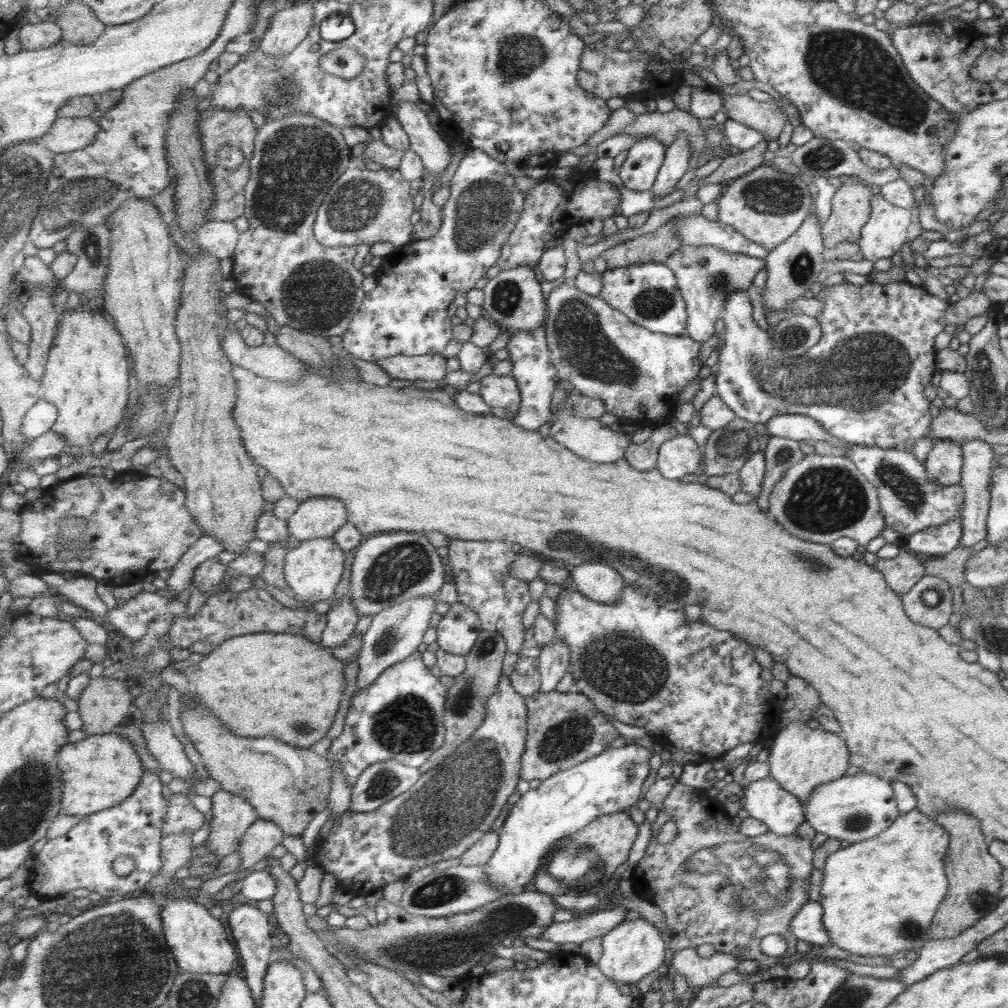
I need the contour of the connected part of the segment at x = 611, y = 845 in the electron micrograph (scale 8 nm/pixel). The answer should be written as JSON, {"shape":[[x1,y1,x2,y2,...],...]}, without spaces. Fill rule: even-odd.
{"shape":[[620,811,606,815,592,822,587,829,560,841,547,858,550,862,548,869,546,870,544,866,544,870,539,870,535,886,540,892,548,892,549,872,570,894,596,894,596,890,608,886,616,870,630,858,638,838,640,838,640,825,632,820,629,812]]}

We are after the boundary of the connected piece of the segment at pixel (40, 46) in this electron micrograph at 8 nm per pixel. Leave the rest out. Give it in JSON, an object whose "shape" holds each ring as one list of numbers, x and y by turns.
{"shape":[[47,19,44,23,23,25,20,28,22,50,44,50,64,42,64,29,60,23]]}

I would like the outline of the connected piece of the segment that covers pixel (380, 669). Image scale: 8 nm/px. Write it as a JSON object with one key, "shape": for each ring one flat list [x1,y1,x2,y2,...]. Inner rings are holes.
{"shape":[[435,595,407,600,375,616,370,630,363,636,364,646,361,652,360,676,357,687,359,692,374,685,391,666,406,661,415,652,423,650,424,638,428,628,432,626,434,612,438,610,438,598]]}

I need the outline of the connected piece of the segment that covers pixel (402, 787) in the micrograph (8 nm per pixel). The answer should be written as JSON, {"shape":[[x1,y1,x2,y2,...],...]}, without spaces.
{"shape":[[398,760,374,764,362,773,353,794,353,810,374,812,387,802,412,790,422,778,420,768]]}

